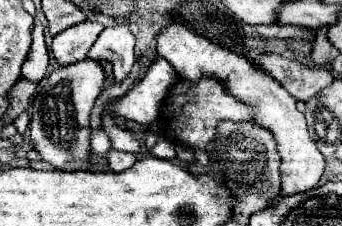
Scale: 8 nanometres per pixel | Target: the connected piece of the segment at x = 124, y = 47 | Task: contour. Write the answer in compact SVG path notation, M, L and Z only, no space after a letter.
M127 24L117 28L105 28L95 40L95 44L91 46L87 58L93 58L97 62L101 60L113 62L115 82L123 82L127 74L131 74L135 62L133 46L135 46L135 38Z

